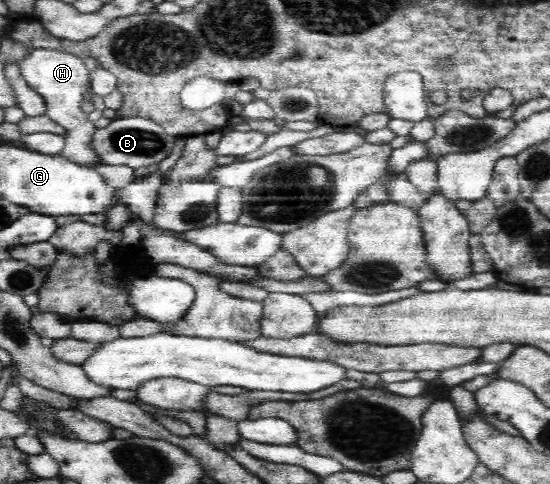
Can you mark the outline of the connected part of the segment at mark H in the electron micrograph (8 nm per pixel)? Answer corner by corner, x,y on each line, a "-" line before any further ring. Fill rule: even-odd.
35,50
19,67
20,73
29,84
43,94
47,102
47,115
65,131
65,147
61,155
82,166
103,167
107,162
96,147
97,126
92,123
79,104
93,91
89,67
83,57
67,51

